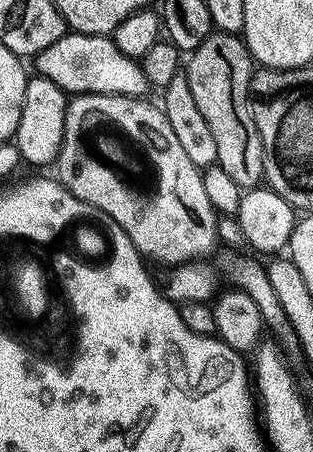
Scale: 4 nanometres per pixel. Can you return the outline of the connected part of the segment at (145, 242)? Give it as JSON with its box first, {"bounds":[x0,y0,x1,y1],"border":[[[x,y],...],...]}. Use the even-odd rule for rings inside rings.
{"bounds":[57,95,219,265],"border":[[[77,95],[68,102],[67,112],[65,113],[65,125],[63,126],[63,144],[59,150],[57,160],[57,168],[59,167],[58,182],[63,184],[65,189],[69,189],[69,193],[73,193],[73,197],[77,197],[81,201],[85,201],[89,205],[93,205],[97,209],[101,209],[110,219],[117,221],[117,225],[121,225],[121,229],[125,229],[125,233],[129,237],[129,241],[133,241],[133,245],[137,248],[140,255],[148,260],[156,259],[159,263],[171,263],[170,265],[182,265],[185,263],[193,263],[196,261],[206,260],[207,254],[214,247],[217,247],[219,230],[215,224],[217,213],[213,209],[213,205],[209,205],[209,197],[205,194],[205,181],[203,180],[203,171],[189,159],[188,154],[181,149],[181,144],[177,141],[177,136],[173,133],[173,128],[169,125],[169,121],[165,117],[162,106],[146,103],[146,98],[130,99],[127,95]],[[91,111],[111,111],[107,115],[107,119],[120,131],[121,134],[127,135],[127,148],[124,149],[119,143],[111,143],[107,147],[108,155],[103,160],[94,159],[91,156]]]}

